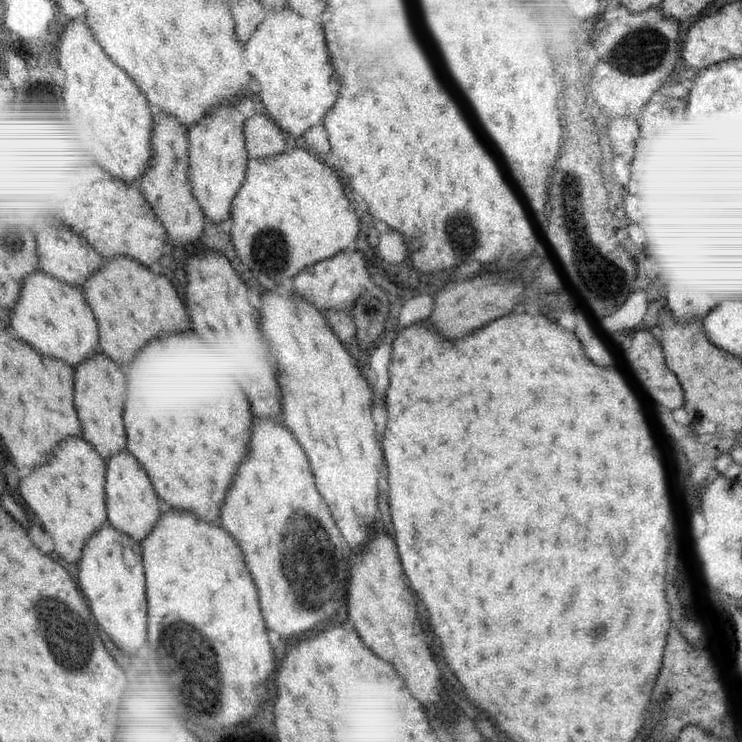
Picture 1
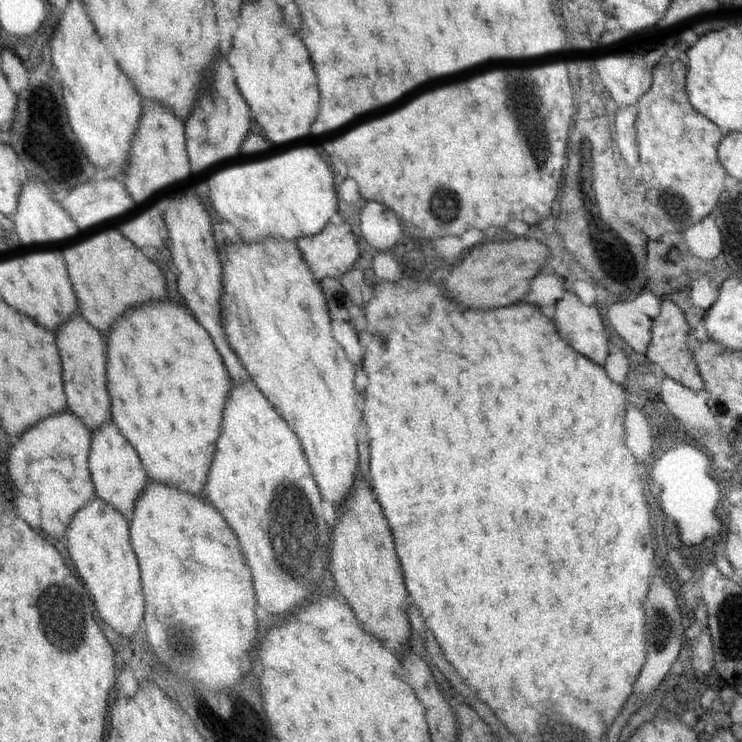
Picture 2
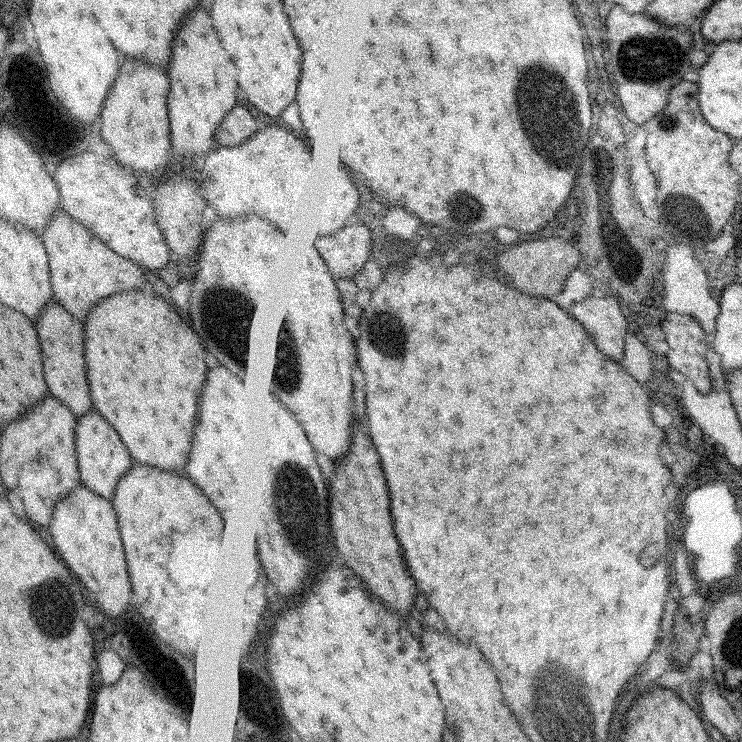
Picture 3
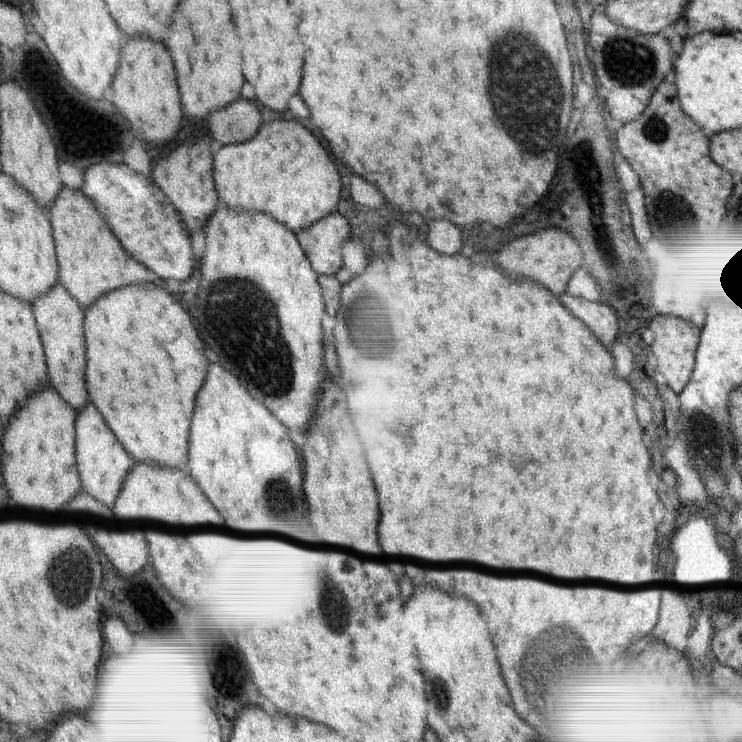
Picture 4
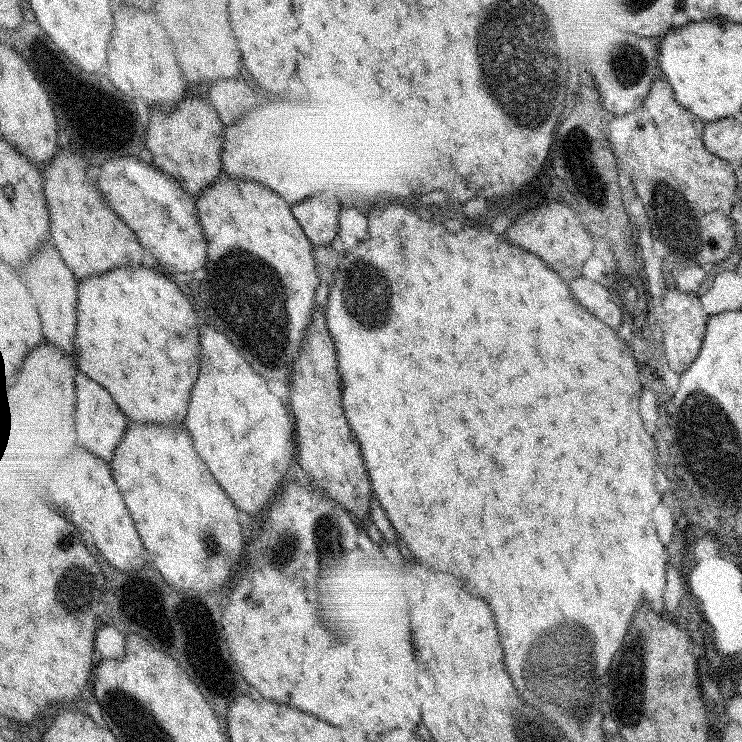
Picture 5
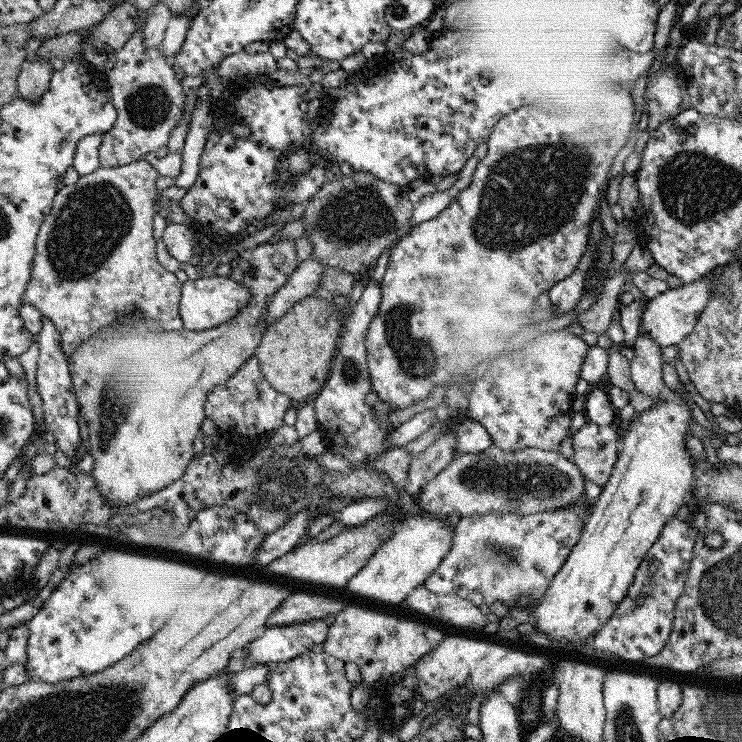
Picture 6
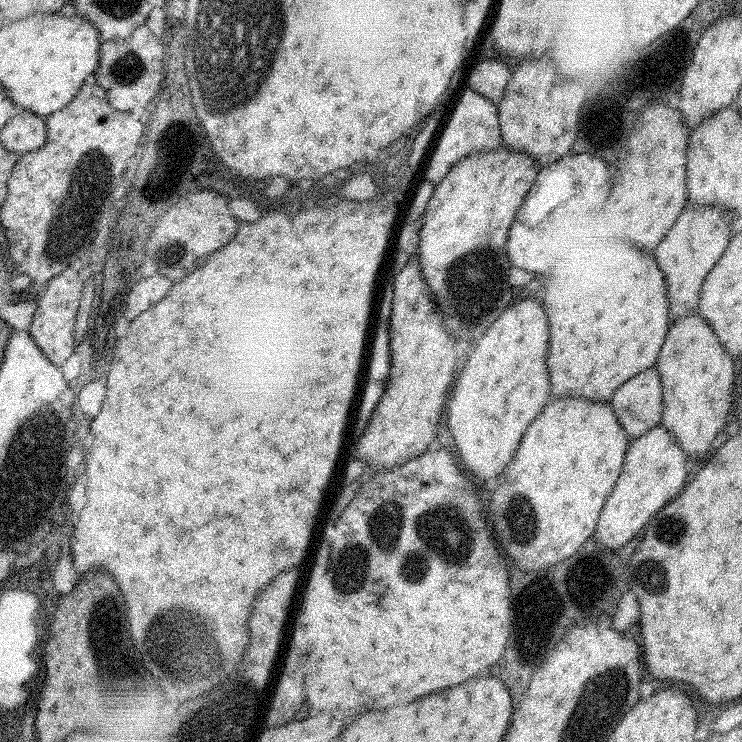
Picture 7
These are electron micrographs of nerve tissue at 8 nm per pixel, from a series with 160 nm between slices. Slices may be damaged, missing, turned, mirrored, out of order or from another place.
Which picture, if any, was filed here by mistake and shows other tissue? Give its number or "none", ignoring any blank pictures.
6

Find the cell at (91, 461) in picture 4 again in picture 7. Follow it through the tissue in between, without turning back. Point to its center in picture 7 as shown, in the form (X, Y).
(635, 406)

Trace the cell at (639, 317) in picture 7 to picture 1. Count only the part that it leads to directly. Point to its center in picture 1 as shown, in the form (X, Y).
(187, 419)

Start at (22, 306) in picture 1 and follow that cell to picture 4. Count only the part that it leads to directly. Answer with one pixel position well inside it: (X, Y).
(19, 246)

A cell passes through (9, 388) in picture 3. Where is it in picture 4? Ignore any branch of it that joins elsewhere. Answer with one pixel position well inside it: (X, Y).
(13, 361)

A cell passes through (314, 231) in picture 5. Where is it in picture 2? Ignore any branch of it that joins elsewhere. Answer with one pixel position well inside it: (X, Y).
(331, 254)

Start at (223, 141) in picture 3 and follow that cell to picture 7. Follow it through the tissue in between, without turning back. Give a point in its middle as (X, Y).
(487, 78)

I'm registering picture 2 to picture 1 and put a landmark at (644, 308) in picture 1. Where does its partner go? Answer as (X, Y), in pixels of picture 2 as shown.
(662, 293)

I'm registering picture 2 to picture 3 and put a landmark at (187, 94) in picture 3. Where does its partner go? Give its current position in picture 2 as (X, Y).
(202, 116)

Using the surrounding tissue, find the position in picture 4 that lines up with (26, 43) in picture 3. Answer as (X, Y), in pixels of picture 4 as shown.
(39, 51)

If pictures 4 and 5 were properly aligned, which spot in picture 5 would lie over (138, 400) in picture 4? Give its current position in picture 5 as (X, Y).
(139, 386)

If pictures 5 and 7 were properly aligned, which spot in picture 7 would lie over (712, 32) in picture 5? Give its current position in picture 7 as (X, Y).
(35, 34)

